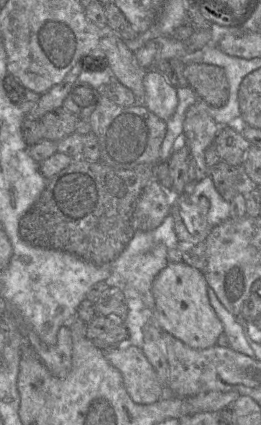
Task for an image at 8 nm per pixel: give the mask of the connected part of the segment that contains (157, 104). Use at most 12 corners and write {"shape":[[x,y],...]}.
{"shape":[[146,71],[143,106],[167,122],[178,105],[176,88]]}

